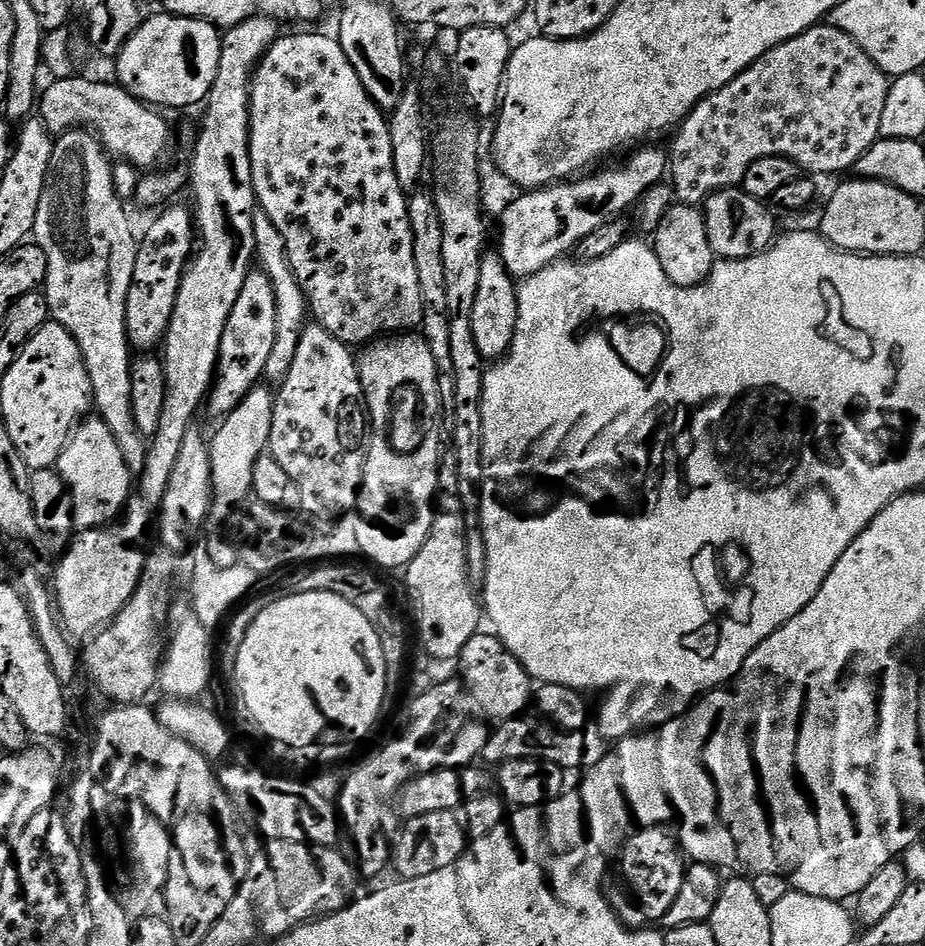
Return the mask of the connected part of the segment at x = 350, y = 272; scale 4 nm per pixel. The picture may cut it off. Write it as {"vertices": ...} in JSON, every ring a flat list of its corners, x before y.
{"vertices":[[281,35,256,65,250,94,250,162,258,208,269,215,278,233,284,237,290,266,307,296,307,304,317,323,349,346,364,346,385,334,408,334,423,325,424,307,422,290,418,286,418,269,414,267,414,234,410,230,408,196,398,182,398,174,394,174,394,146,390,146,388,116,381,112,370,94,366,94,362,78,358,78,354,66,350,66,350,58,346,58,346,50,342,50,335,35]]}

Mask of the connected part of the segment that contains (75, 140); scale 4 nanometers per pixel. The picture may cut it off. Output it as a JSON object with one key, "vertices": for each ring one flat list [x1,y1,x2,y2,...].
{"vertices":[[73,128,71,132,63,133,54,143,46,186,42,190,42,202,38,202,34,240,48,259,48,273,42,285,44,297,48,300,48,315,70,333,74,342,78,342,86,374,90,374,95,411,99,419,110,426,110,432,114,434,118,450,122,450,122,458,128,469,139,474,146,466,149,441,138,430,138,422,134,422,134,408,130,398,134,356,130,351,126,326,126,302,134,278,138,236,132,233,132,224,124,209,127,208,125,201,120,200,114,188,112,165,113,161,99,135,84,128]]}

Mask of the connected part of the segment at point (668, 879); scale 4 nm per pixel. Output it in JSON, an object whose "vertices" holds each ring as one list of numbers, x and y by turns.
{"vertices":[[669,825,637,829,628,837,618,856,618,864,634,892,643,916,648,920,663,921,682,890,687,872,687,859,680,845,679,835]]}

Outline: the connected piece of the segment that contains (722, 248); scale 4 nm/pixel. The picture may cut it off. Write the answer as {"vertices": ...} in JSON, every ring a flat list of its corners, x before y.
{"vertices":[[743,187,718,189,704,201,702,211,706,222,706,238,710,238,710,250,713,257,721,260,741,260,756,256,771,248,777,239,777,213,765,201,750,198]]}

